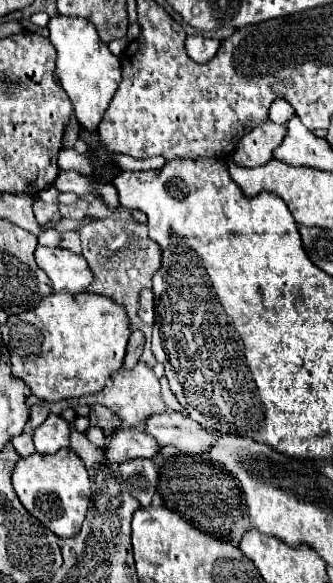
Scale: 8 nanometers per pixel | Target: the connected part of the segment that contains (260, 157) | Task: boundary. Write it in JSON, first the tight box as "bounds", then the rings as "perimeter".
{"bounds":[228,124,286,166],"perimeter":[[[262,124],[260,128],[254,128],[234,148],[234,152],[228,156],[238,166],[260,166],[266,164],[272,158],[272,150],[284,140],[286,126],[282,124]]]}

